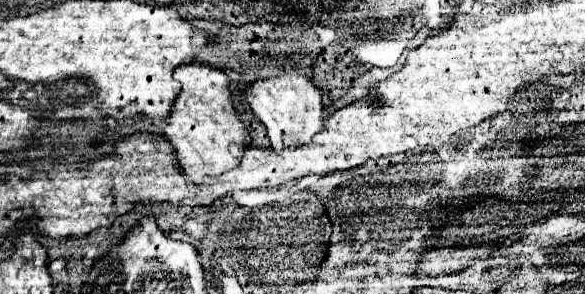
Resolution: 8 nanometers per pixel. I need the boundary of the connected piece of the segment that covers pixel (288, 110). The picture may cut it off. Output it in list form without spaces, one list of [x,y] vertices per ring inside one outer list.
[[[291,68],[285,74],[251,82],[245,90],[245,100],[253,114],[265,124],[271,138],[271,148],[283,150],[305,144],[323,128],[323,102],[315,84],[299,70]]]

